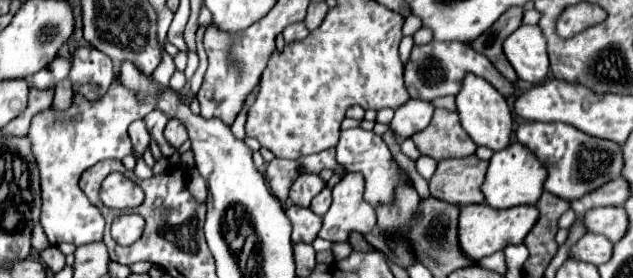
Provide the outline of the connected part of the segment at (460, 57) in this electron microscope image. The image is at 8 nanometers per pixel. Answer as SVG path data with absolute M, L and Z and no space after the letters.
M432 41L424 47L414 47L410 53L410 59L404 67L404 83L406 83L410 97L422 99L422 101L432 101L436 97L454 95L460 89L460 81L462 81L464 73L474 73L474 75L488 79L488 83L492 83L506 97L514 93L512 85L494 69L494 65L488 59L484 59L484 55L480 55L472 47L460 45L456 41L446 41L446 43Z

